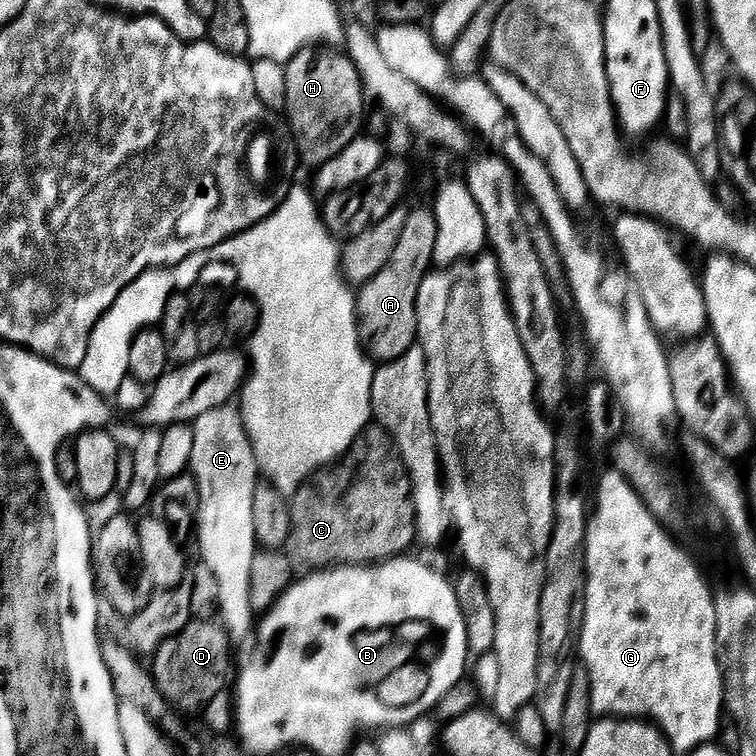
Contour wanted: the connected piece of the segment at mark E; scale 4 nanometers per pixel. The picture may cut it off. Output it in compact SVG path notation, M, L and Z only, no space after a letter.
M225 406L206 410L191 425L194 436L194 448L190 465L191 475L197 484L196 536L200 539L200 556L203 567L214 570L214 578L218 578L218 609L219 619L222 621L229 637L233 641L244 640L253 635L254 613L250 606L250 576L251 566L258 553L258 545L254 530L254 494L256 485L262 473L256 463L256 452L252 448L252 440L248 436L248 428L244 424L244 417L239 407Z

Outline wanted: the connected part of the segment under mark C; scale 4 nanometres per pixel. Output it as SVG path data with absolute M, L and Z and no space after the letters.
M369 426L360 435L351 448L345 451L344 455L335 462L329 463L327 468L321 468L315 476L305 480L301 488L296 491L296 495L291 497L290 509L292 517L291 539L296 542L296 548L300 551L300 556L311 567L316 570L325 568L342 568L345 566L371 566L393 558L400 558L411 544L417 543L416 538L416 507L412 501L412 482L408 479L408 469L405 468L403 460L400 459L399 452L392 442L392 437L379 426Z

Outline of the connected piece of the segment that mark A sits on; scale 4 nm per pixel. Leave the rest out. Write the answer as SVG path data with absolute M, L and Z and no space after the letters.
M427 207L416 208L404 216L402 234L384 270L359 289L356 315L360 325L360 342L373 361L397 360L417 343L418 314L416 299L424 277L433 267L434 246L438 238L435 214Z

